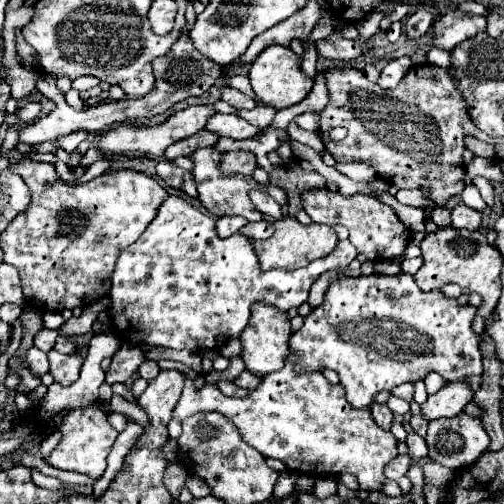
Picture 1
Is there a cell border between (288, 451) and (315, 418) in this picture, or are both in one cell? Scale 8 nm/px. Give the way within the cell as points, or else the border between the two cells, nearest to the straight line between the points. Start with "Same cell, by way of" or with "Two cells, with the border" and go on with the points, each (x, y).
Same cell, by way of (302, 437)

